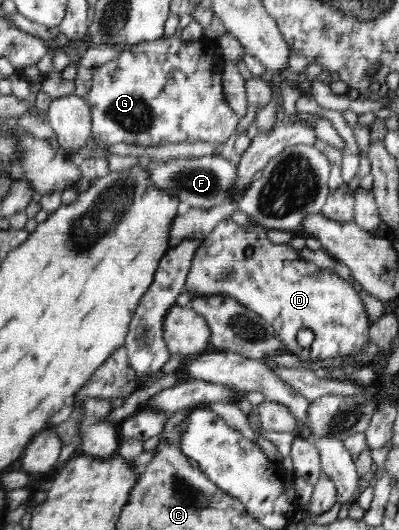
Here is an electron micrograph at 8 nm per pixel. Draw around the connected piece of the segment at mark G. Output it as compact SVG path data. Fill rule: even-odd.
M176 35L162 36L152 42L132 45L115 59L93 69L92 88L88 92L91 134L98 148L118 142L138 146L177 142L224 143L236 130L239 116L234 112L224 94L222 68L225 60L220 54L217 40L211 35L185 41Z

